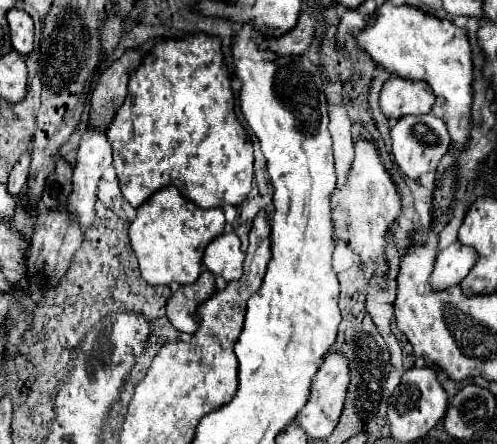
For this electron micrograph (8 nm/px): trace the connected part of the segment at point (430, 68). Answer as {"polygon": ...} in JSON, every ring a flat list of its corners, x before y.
{"polygon":[[385,1,375,11,373,23,357,35,357,45,367,51,373,61,387,71,413,81,425,81,435,93,433,115,441,117,453,141,453,151,463,151,471,135,473,105,473,57,465,27,457,27,449,19,437,19,411,5,393,5]]}

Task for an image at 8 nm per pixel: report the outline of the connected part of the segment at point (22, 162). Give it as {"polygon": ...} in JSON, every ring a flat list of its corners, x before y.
{"polygon":[[23,153,21,159,17,161,17,165,13,167,11,175,9,175,9,181,7,181,7,191,17,197,23,189,23,185,27,183,27,177,29,177,29,163,31,163,31,157,29,153]]}

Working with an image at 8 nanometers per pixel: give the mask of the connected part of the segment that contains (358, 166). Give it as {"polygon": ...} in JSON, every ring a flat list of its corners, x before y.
{"polygon":[[357,141,355,143,355,161,349,179,343,187,335,189,331,195,333,205,333,223,335,223,335,239,343,239,351,245,353,251,359,253,363,269,367,269,369,259,375,259,375,279,381,285,381,275,387,271,385,265,385,233,389,227,395,225,399,211,401,211,401,199,395,189,395,183,391,181,389,173,385,171,377,149,369,141]]}

